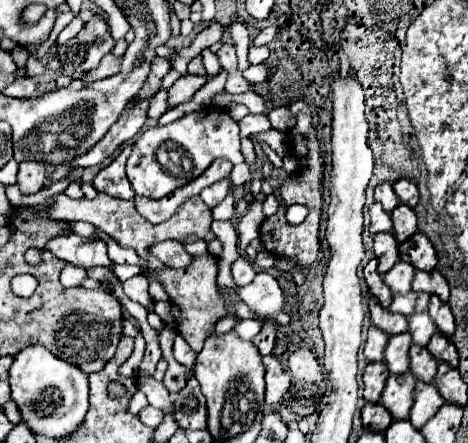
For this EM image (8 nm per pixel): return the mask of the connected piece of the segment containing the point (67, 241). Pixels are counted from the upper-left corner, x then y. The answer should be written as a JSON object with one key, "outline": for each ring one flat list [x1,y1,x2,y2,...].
{"outline":[[76,233,56,235,48,239,46,249,52,251,58,259,84,269,96,267,96,265,104,265,104,267,114,265,106,255,106,243,102,239,86,239]]}

